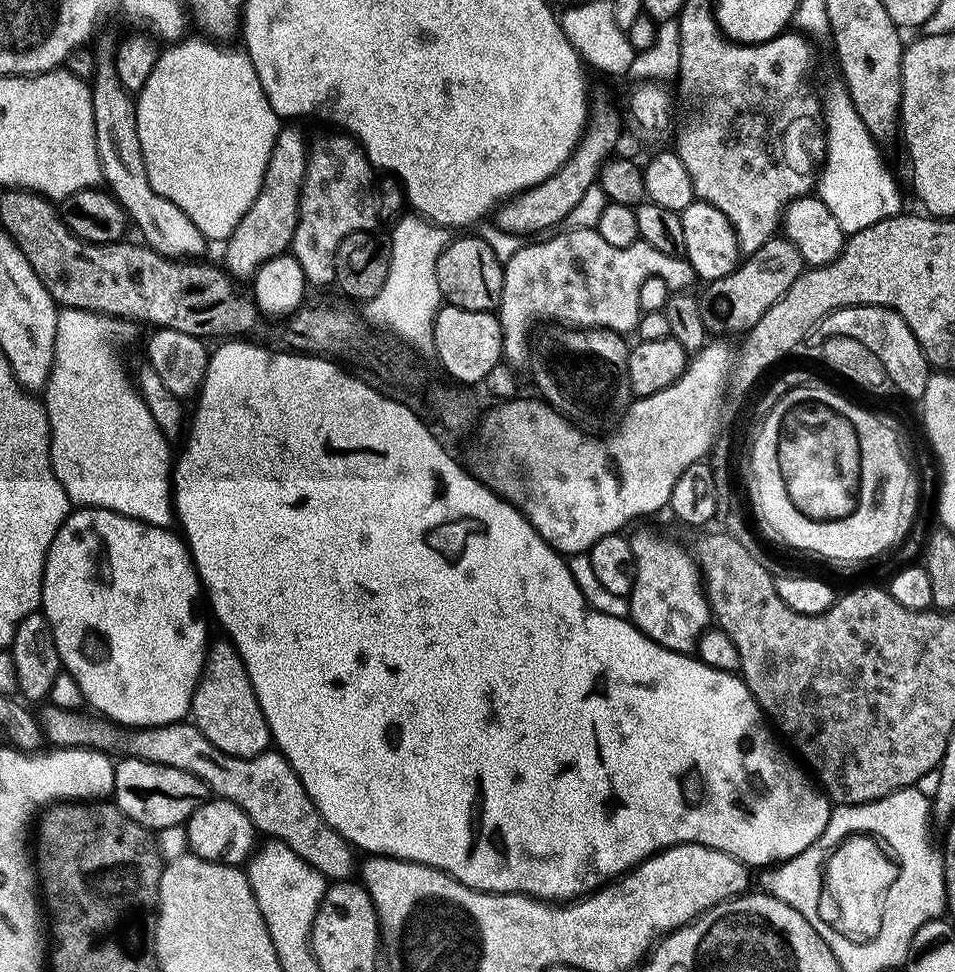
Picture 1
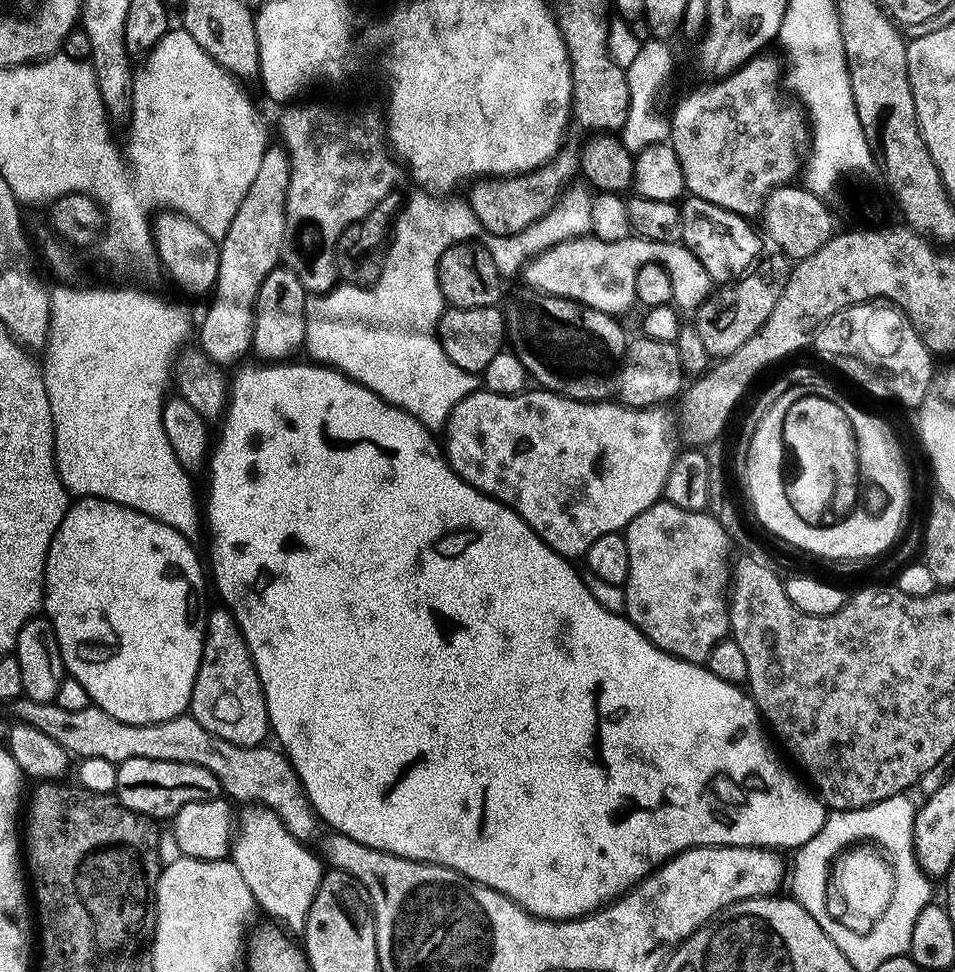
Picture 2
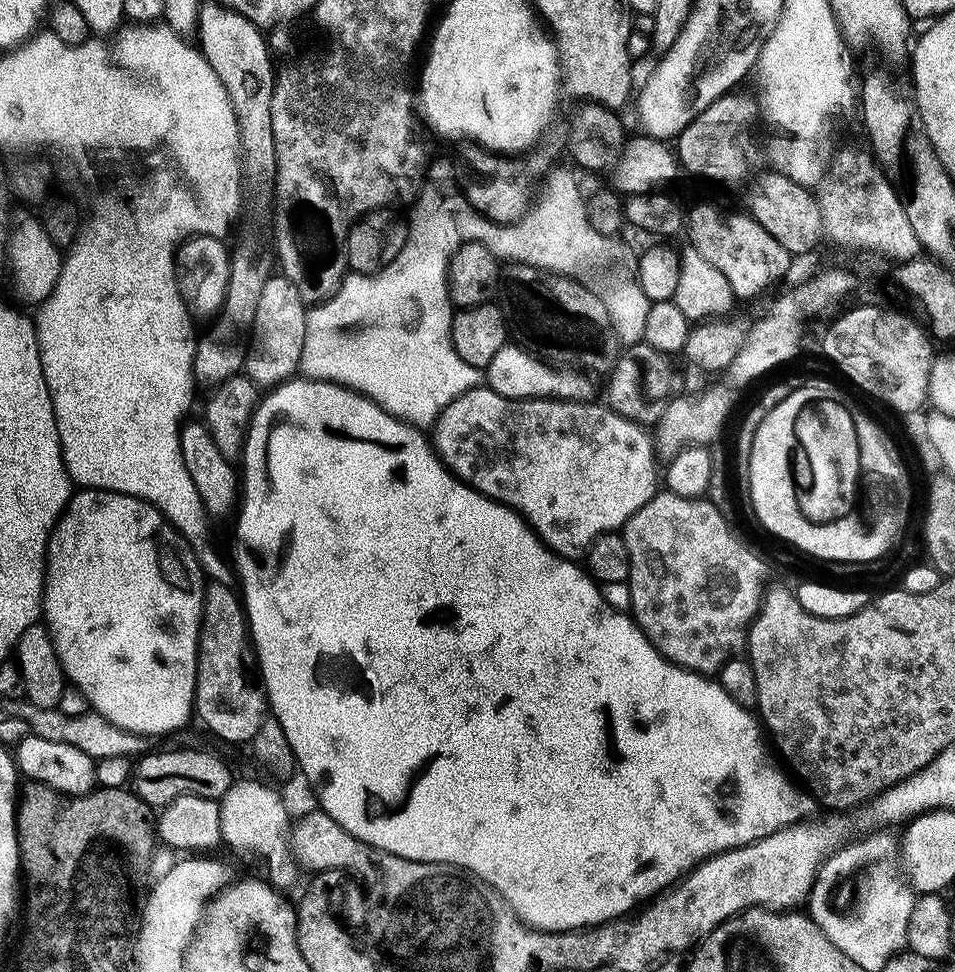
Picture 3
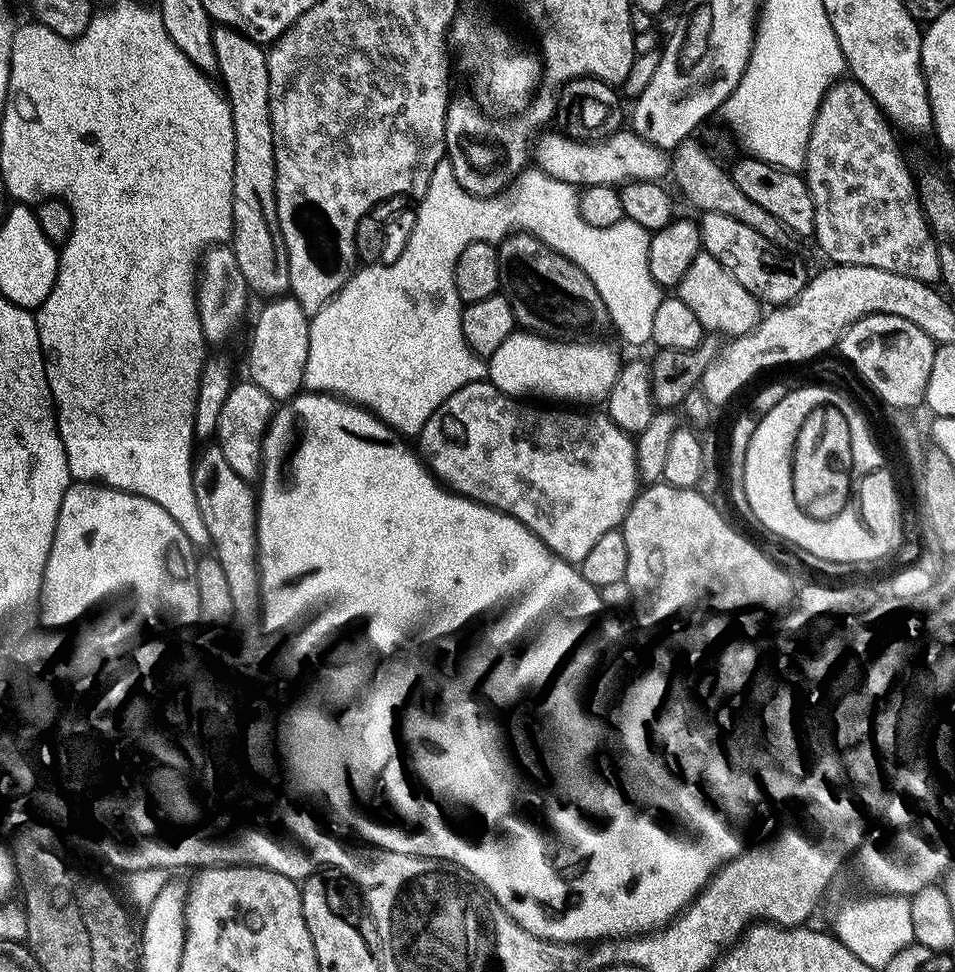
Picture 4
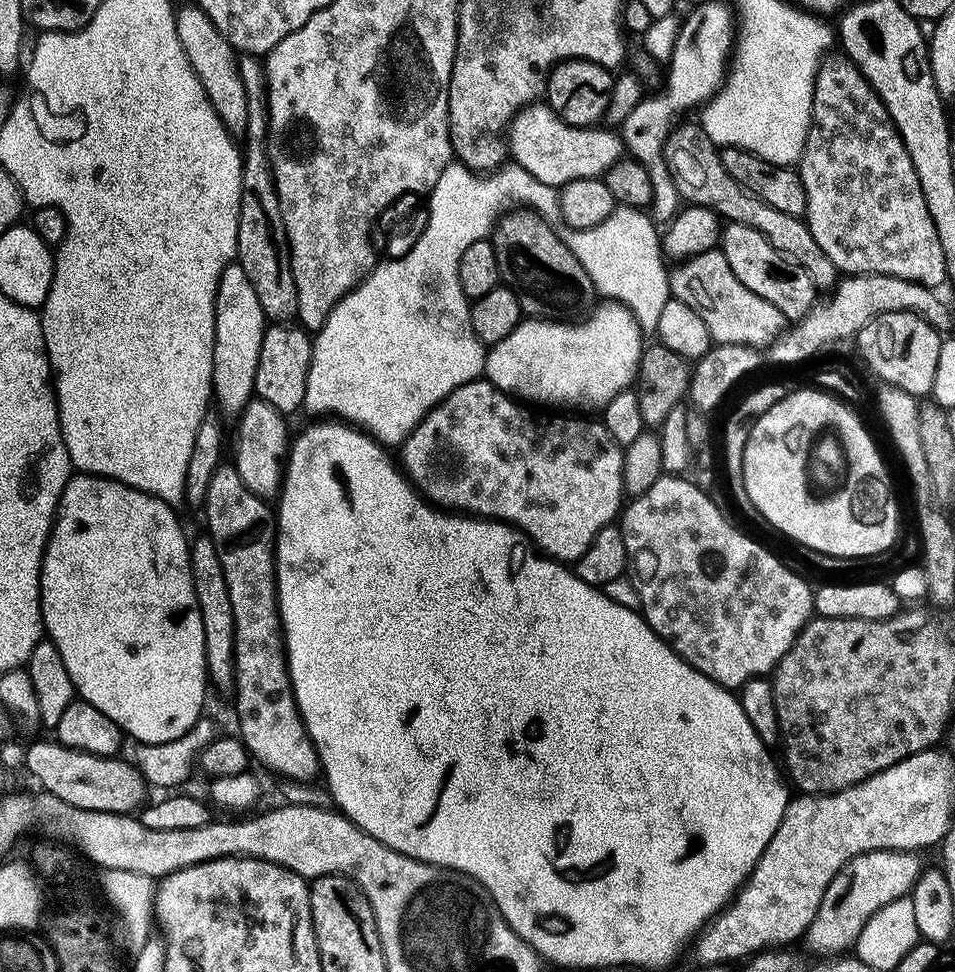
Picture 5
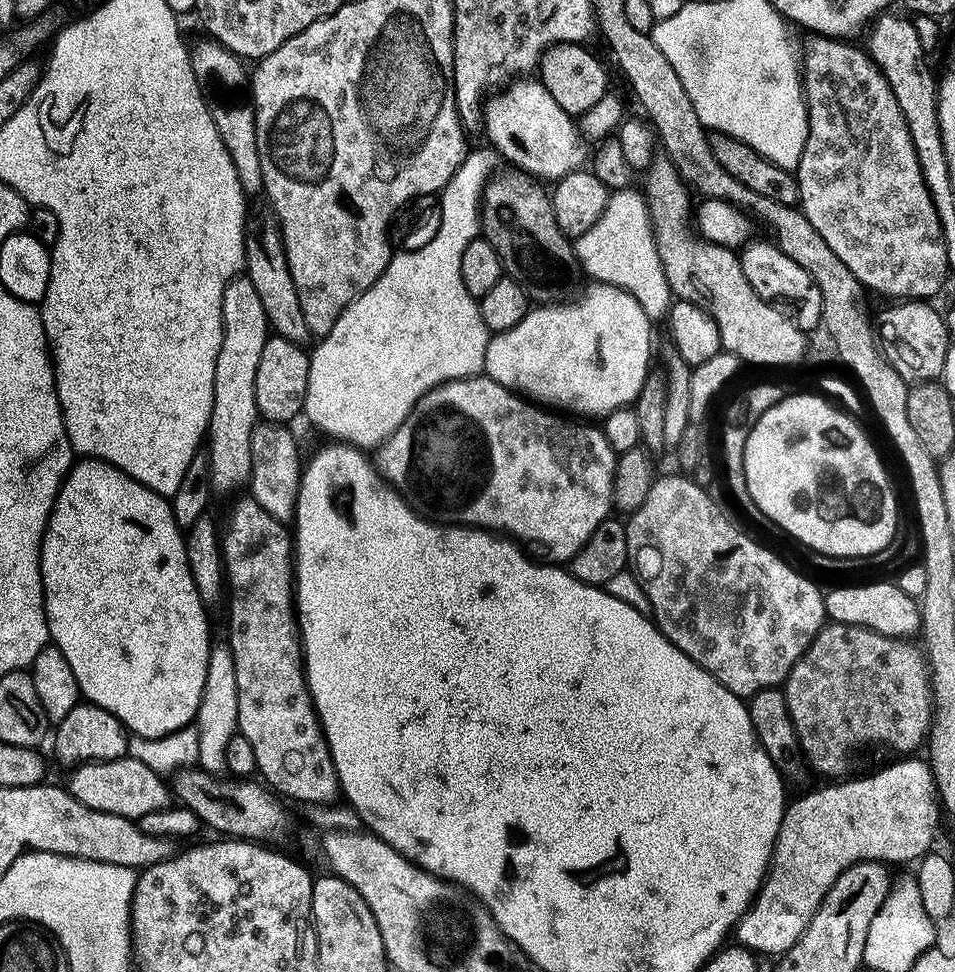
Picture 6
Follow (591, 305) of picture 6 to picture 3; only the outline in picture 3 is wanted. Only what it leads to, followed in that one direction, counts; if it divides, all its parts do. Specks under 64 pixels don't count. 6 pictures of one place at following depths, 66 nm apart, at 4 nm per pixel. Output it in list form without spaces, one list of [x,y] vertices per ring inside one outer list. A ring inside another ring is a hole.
[[[514,344],[505,345],[488,364],[486,369],[486,384],[502,398],[515,400],[539,400],[555,398],[557,400],[579,400],[588,402],[593,399],[592,384],[580,370],[569,370],[564,366],[553,366],[545,362],[531,351]],[[565,368],[565,369],[564,369]],[[572,371],[572,372],[567,372]]]

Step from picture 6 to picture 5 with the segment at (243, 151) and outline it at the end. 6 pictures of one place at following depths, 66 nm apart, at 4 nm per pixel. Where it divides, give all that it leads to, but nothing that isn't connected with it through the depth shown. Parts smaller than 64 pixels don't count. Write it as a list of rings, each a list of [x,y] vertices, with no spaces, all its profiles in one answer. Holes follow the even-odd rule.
[[[196,2],[185,8],[176,8],[176,33],[194,74],[198,74],[198,82],[202,82],[202,90],[206,90],[206,98],[210,98],[210,106],[214,106],[218,118],[224,123],[224,129],[231,132],[233,137],[243,137],[248,117],[248,99],[246,86],[242,86],[236,49],[230,46],[230,42],[226,42],[226,38],[222,38],[222,34],[218,34],[218,26],[206,18]]]

